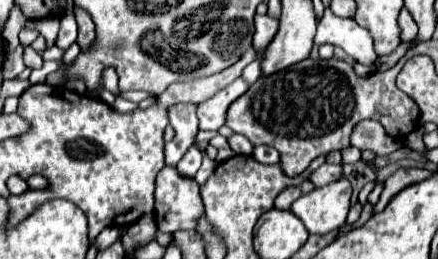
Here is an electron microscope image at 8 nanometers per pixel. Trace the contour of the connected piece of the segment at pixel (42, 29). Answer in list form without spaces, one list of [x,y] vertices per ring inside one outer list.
[[[57,18],[43,19],[39,23],[33,23],[27,21],[23,29],[37,29],[39,33],[46,39],[47,47],[51,47],[55,44],[57,35],[60,29],[60,20]]]

